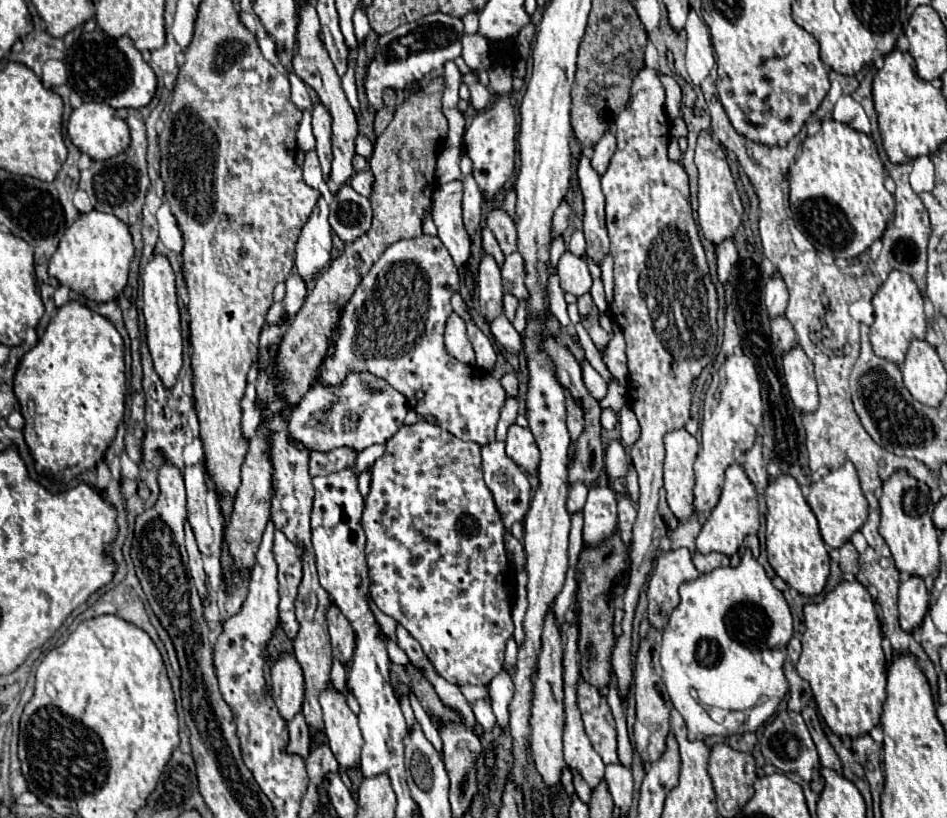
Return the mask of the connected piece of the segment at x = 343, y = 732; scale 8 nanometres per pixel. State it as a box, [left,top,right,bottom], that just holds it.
[319,685,363,767]

